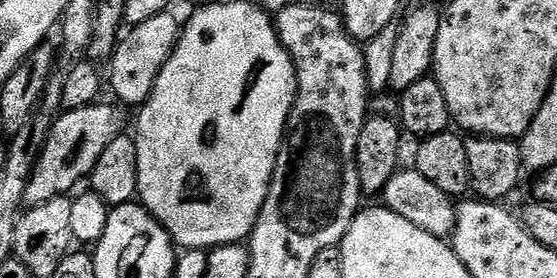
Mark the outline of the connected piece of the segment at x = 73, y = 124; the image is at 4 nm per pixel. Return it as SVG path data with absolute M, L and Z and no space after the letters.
M94 104L84 106L78 110L65 110L56 119L53 130L45 135L45 145L40 147L35 165L41 169L41 176L29 175L29 181L25 184L24 201L30 207L39 206L45 201L50 201L61 195L68 195L72 186L77 186L81 181L92 175L97 161L103 156L107 144L111 144L113 138L122 137L125 126L126 111L120 105L101 106Z

